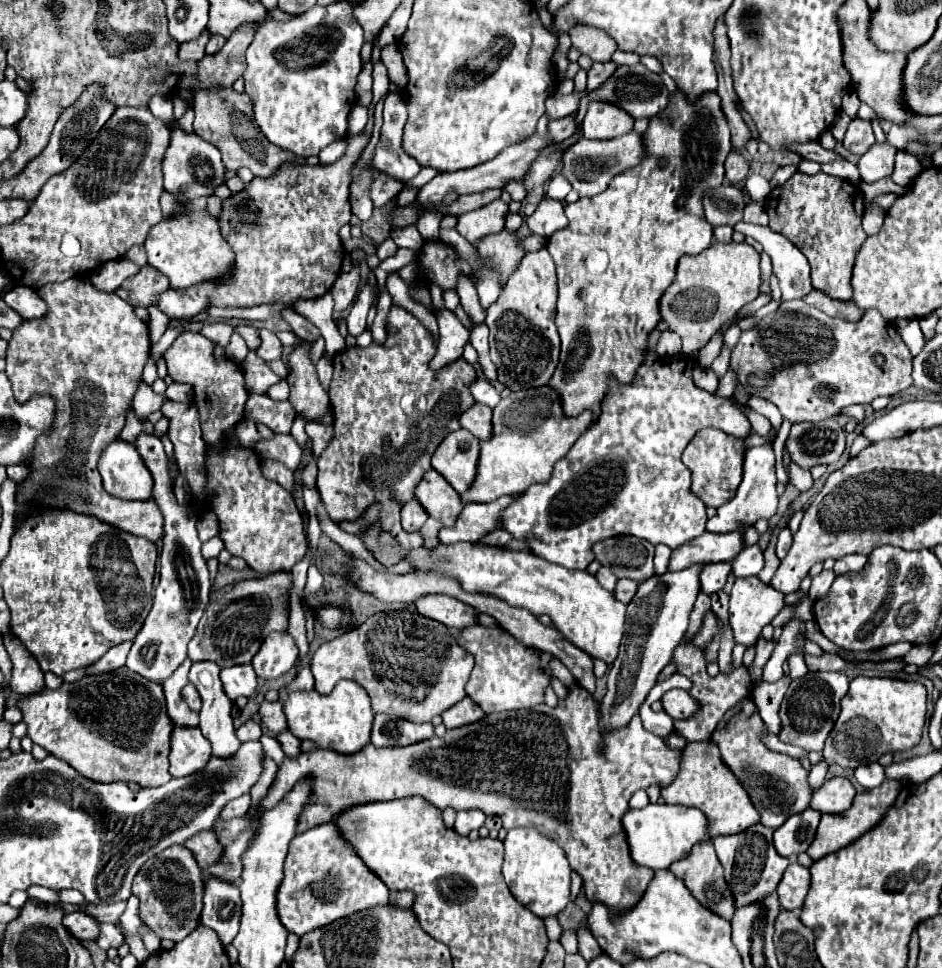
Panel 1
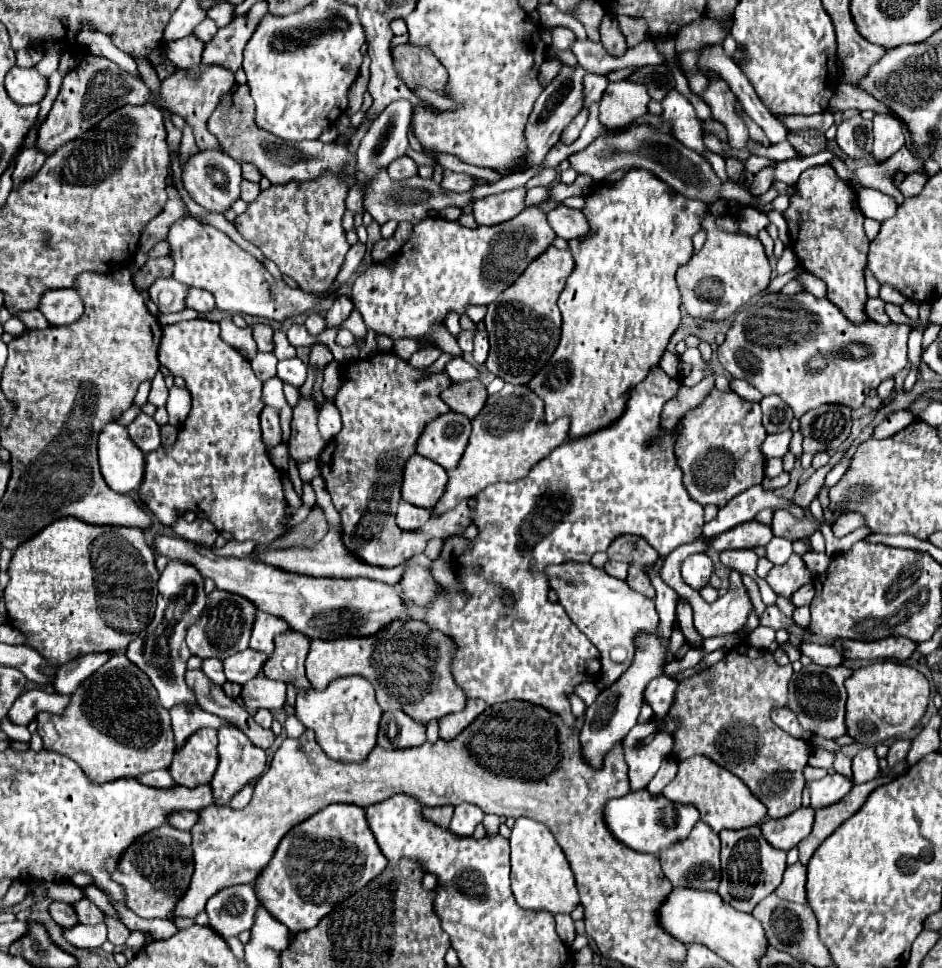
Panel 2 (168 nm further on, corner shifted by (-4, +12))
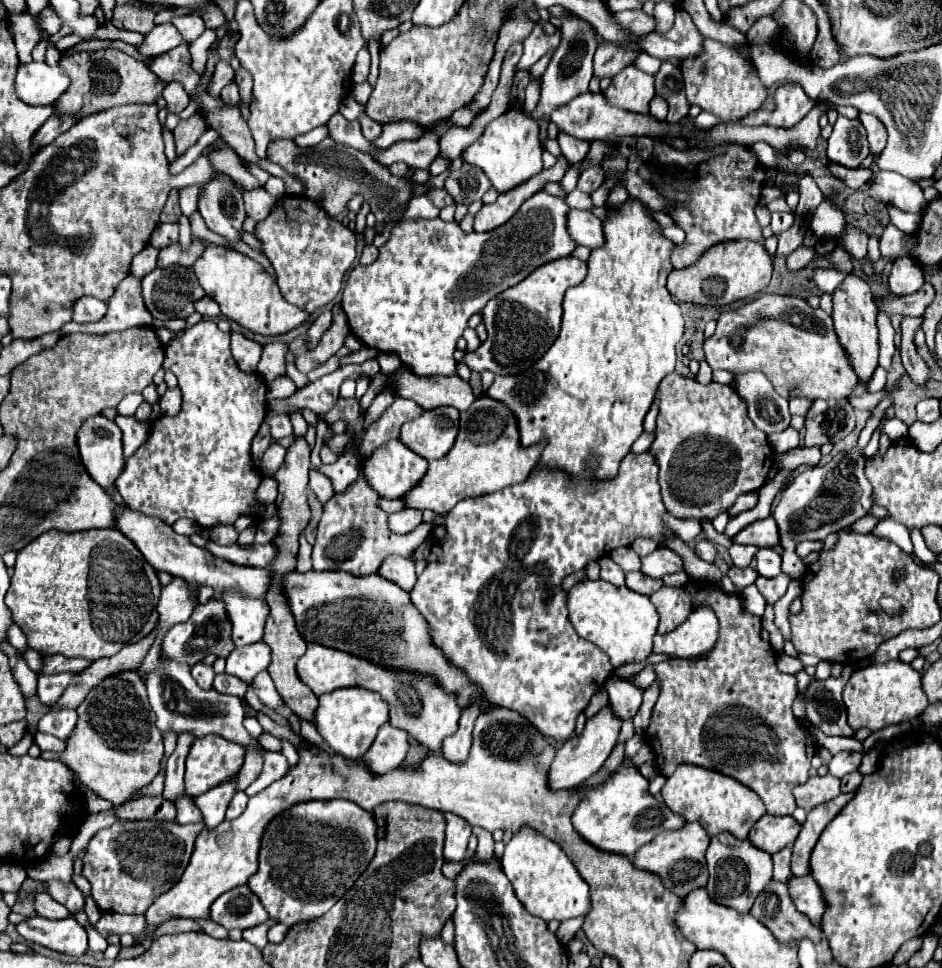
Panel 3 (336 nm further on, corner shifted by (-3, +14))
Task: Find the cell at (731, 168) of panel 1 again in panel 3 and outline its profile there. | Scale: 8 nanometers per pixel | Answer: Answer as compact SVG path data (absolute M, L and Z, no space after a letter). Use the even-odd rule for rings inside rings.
M705 37L705 53L701 53L701 57L683 59L681 73L685 93L691 105L699 105L703 111L717 115L725 123L737 123L751 111L759 109L769 95L769 89L761 83L753 65L735 47L721 45L719 41L707 37Z

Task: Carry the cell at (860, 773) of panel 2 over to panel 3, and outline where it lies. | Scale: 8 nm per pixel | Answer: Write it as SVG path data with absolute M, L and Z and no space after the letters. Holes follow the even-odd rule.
M841 751L841 753L837 753L833 759L831 759L831 763L829 763L829 773L833 775L833 777L843 777L843 775L847 775L847 773L853 773L853 771L857 771L857 767L861 765L861 753L857 753L857 751Z

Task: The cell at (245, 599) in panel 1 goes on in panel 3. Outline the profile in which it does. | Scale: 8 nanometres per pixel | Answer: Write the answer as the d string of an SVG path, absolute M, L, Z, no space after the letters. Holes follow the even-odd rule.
M211 599L205 605L197 605L197 609L193 609L193 617L189 617L189 621L185 623L173 625L173 629L169 629L169 633L165 635L165 641L161 641L161 653L165 653L165 657L187 665L195 665L207 653L215 653L217 657L229 657L233 649L235 645L231 641L231 623L219 599Z

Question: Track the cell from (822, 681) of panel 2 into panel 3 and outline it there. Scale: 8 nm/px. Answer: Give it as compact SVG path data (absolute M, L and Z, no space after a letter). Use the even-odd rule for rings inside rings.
M845 665L843 677L827 681L813 679L809 691L805 693L807 703L807 719L813 727L821 729L825 735L839 735L839 737L853 737L853 729L847 723L847 709L841 699L841 691L845 681L851 677L853 667Z

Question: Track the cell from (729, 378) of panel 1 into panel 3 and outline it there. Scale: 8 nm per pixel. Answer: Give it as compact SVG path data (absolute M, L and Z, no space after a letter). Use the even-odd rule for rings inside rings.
M643 433L635 443L633 443L633 447L631 447L631 453L635 453L635 455L639 455L639 453L645 453L645 451L649 451L649 447L651 447L651 443L653 443L653 433L651 435L647 435L647 433Z

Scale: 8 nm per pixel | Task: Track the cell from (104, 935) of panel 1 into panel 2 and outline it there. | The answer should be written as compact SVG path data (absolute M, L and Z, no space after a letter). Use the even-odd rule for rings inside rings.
M82 899L82 901L74 903L74 909L76 909L76 913L78 913L80 923L90 925L90 923L104 923L104 921L106 921L104 913L102 913L92 901L88 901L88 899Z

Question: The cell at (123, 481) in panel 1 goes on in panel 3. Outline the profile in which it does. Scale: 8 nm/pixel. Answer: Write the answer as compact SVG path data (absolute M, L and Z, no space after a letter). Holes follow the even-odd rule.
M93 415L85 419L77 431L77 447L87 473L101 487L113 487L117 475L123 471L123 443L121 429L115 421L103 415Z

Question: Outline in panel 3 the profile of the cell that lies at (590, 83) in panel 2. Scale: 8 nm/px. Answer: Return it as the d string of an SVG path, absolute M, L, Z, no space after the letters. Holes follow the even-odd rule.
M609 41L599 43L597 53L595 53L595 61L593 61L595 75L599 79L613 77L621 69L625 69L627 65L633 65L637 57L639 57L639 51L625 51L625 49L617 47L617 45L609 43Z

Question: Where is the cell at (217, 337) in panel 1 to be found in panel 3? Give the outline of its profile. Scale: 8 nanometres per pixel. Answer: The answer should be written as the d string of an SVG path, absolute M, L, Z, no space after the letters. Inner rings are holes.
M231 333L231 351L233 357L237 361L237 367L245 373L255 373L257 371L257 363L261 357L263 347L247 337L243 337L241 333Z

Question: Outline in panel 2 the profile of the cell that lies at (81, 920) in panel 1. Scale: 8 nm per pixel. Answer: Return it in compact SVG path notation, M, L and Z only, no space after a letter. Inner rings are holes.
M54 901L50 905L50 915L52 915L52 919L56 923L60 923L64 927L74 927L74 923L78 921L78 915L76 915L76 911L74 911L74 907L70 903L58 903L58 901Z

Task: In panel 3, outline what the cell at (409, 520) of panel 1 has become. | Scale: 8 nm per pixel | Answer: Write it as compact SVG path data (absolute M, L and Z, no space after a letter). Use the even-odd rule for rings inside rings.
M403 509L389 515L389 531L397 535L405 535L421 525L421 511L417 509Z

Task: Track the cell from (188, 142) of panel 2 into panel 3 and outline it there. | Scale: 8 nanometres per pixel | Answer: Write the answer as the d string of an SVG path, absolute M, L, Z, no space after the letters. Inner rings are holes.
M167 83L163 89L163 99L167 101L167 111L183 111L189 105L189 95L181 83Z

